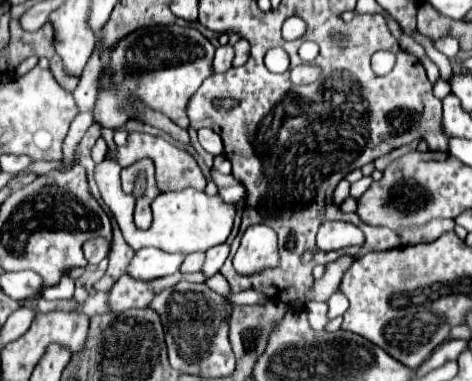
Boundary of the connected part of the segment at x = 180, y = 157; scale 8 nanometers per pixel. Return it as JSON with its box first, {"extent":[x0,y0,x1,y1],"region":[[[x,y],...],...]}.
{"extent":[112,132,206,192],"region":[[[130,132],[126,144],[124,146],[116,146],[112,158],[120,166],[130,166],[130,164],[134,164],[136,160],[140,160],[144,156],[152,158],[152,162],[156,166],[156,182],[158,182],[158,188],[162,192],[168,192],[168,190],[184,190],[184,188],[204,190],[206,178],[204,178],[202,170],[198,168],[196,160],[186,150],[180,150],[180,148],[172,146],[170,142],[158,138],[158,136],[150,136],[150,134],[142,134],[142,132]]]}

